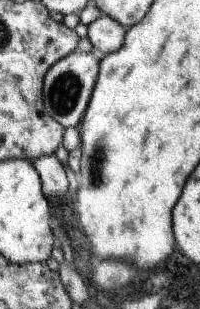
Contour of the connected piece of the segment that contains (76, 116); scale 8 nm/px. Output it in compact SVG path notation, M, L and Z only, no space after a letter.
M75 50L73 54L66 55L51 66L46 74L42 91L45 109L55 121L63 124L64 128L79 127L99 73L99 63L99 57L95 57L92 52Z

